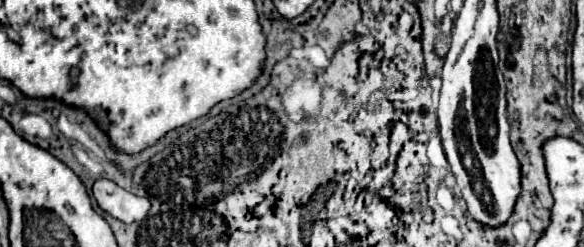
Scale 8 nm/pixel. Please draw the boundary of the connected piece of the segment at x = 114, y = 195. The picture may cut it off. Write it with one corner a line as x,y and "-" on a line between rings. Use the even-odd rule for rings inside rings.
109,179
95,181
93,195
103,211
107,211
111,217
115,217
123,223
141,221
151,209
149,199
137,197
137,195
121,189
119,185
115,185

